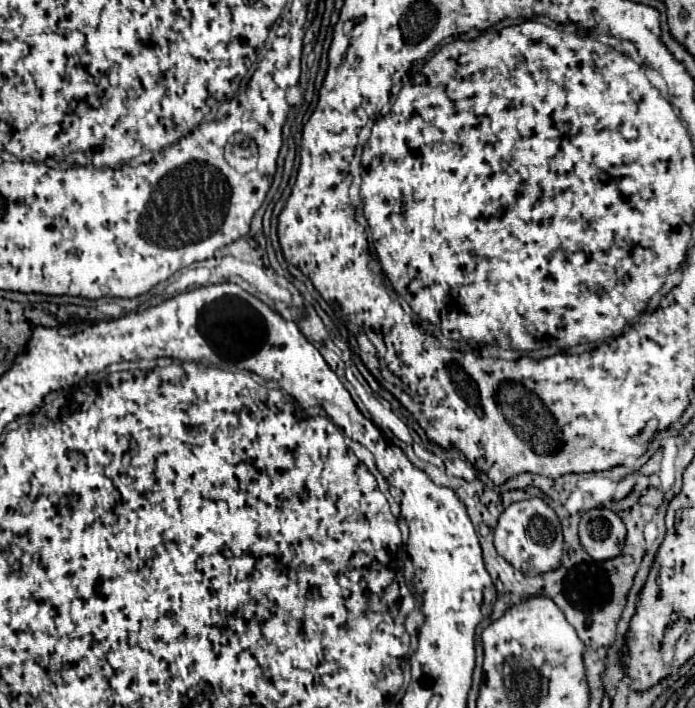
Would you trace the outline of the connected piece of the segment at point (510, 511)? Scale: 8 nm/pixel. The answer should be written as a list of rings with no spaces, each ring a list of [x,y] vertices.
[[[531,497],[511,503],[497,521],[495,549],[515,569],[527,575],[539,575],[543,571],[557,569],[561,565],[561,553],[563,553],[563,535],[559,517],[541,497]]]

